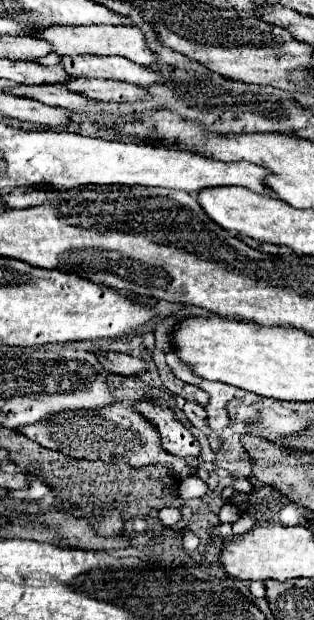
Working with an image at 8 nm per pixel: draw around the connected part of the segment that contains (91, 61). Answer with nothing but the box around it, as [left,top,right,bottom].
[62,56,160,86]

